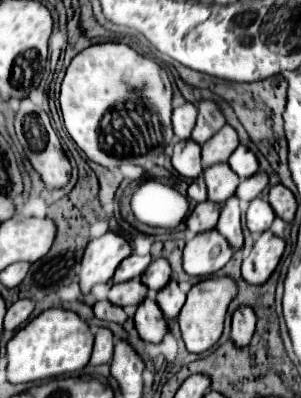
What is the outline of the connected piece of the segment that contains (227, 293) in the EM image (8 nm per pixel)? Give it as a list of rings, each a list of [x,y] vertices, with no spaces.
[[[212,275],[206,277],[202,281],[198,281],[196,285],[192,285],[192,289],[188,291],[188,299],[178,315],[178,323],[182,329],[182,337],[186,343],[186,349],[190,353],[204,353],[208,351],[212,345],[218,343],[222,329],[224,329],[224,319],[226,319],[226,311],[232,303],[232,299],[238,295],[238,283],[236,279],[232,279],[230,275]]]

